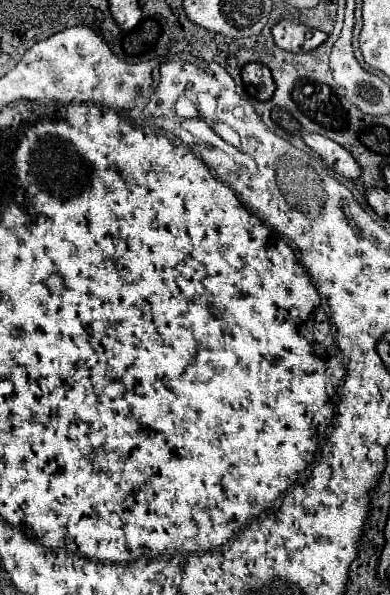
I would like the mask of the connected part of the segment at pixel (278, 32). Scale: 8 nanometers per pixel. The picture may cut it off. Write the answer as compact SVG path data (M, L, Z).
M281 20L273 26L273 40L287 52L309 52L327 40L327 34L293 20Z

